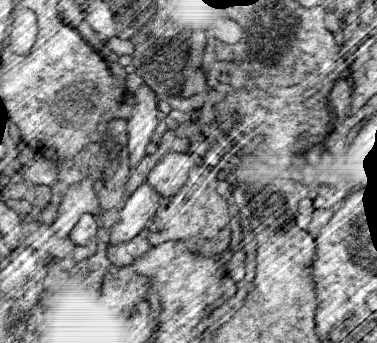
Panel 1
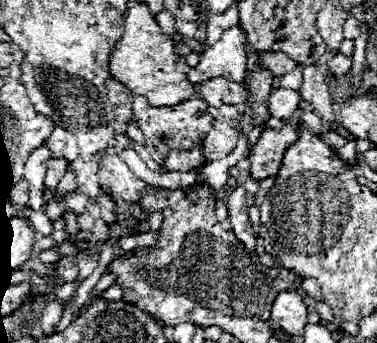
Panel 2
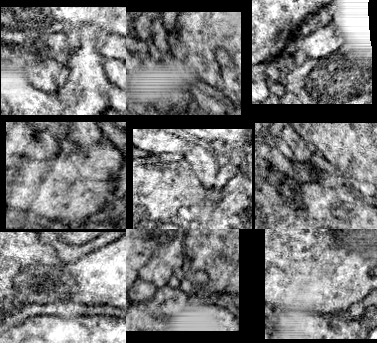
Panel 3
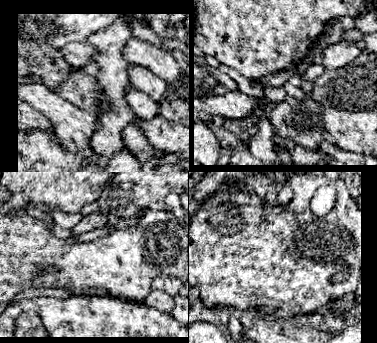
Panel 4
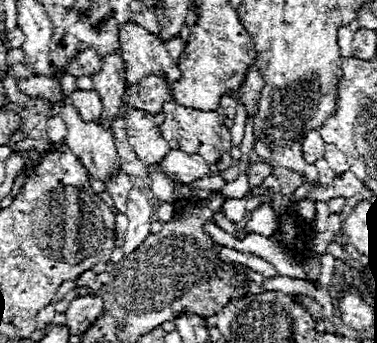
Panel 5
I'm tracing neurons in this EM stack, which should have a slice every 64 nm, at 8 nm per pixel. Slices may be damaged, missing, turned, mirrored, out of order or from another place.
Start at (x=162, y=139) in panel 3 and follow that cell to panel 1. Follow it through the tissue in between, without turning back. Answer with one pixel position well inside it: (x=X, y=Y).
(x=138, y=208)

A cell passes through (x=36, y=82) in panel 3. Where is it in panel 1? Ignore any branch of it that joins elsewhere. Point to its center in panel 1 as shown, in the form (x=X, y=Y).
(x=87, y=276)

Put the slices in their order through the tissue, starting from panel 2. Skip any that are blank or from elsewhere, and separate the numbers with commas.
2, 5, 1, 4, 3

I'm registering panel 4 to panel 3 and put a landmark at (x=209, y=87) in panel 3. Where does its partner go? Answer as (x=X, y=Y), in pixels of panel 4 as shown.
(x=226, y=65)

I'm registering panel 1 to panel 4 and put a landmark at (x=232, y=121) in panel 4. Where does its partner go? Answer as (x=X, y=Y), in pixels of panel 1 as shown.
(x=154, y=131)

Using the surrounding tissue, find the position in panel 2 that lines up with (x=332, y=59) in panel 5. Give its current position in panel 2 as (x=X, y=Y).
(x=35, y=67)

